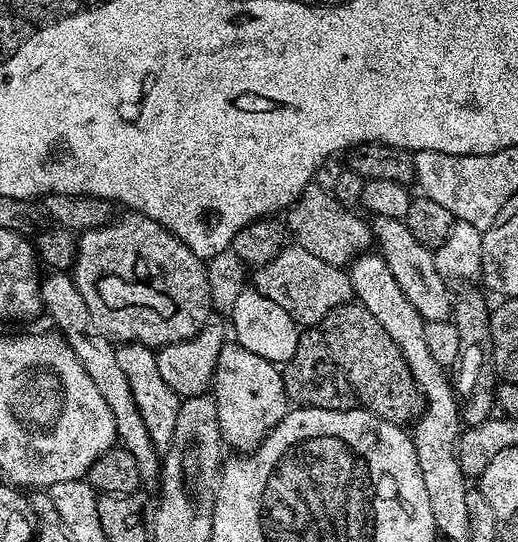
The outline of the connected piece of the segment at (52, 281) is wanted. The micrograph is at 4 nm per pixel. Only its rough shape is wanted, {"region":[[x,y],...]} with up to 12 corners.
{"region":[[73,275],[41,281],[42,306],[104,394],[143,485],[160,453],[132,398],[115,345],[96,326]]}

